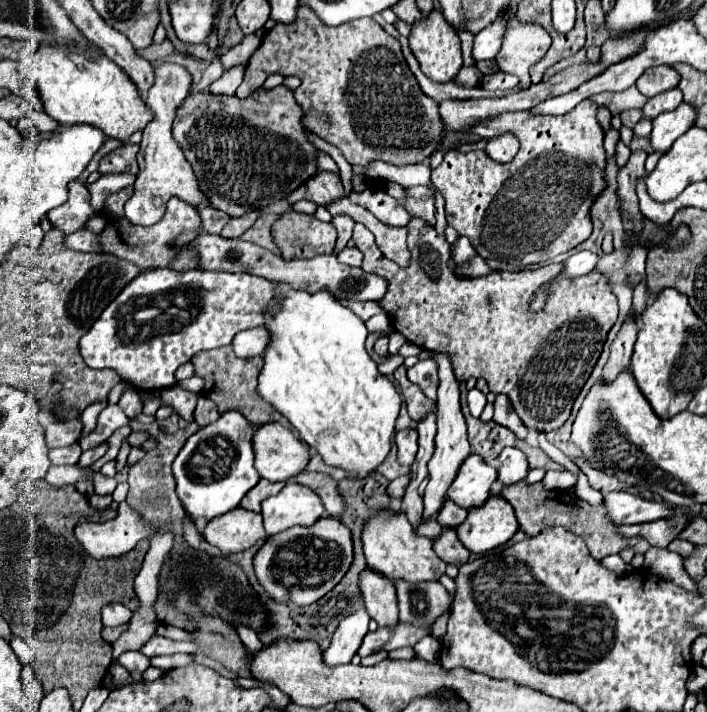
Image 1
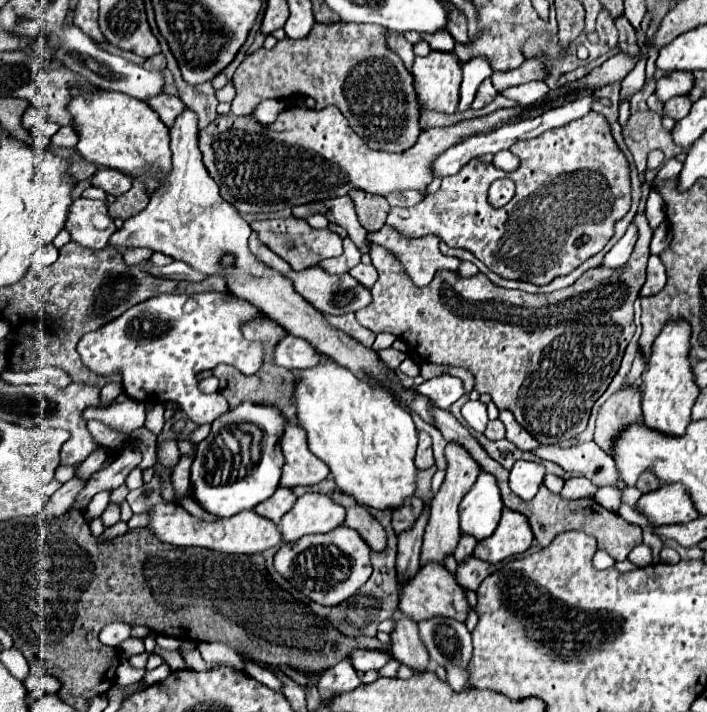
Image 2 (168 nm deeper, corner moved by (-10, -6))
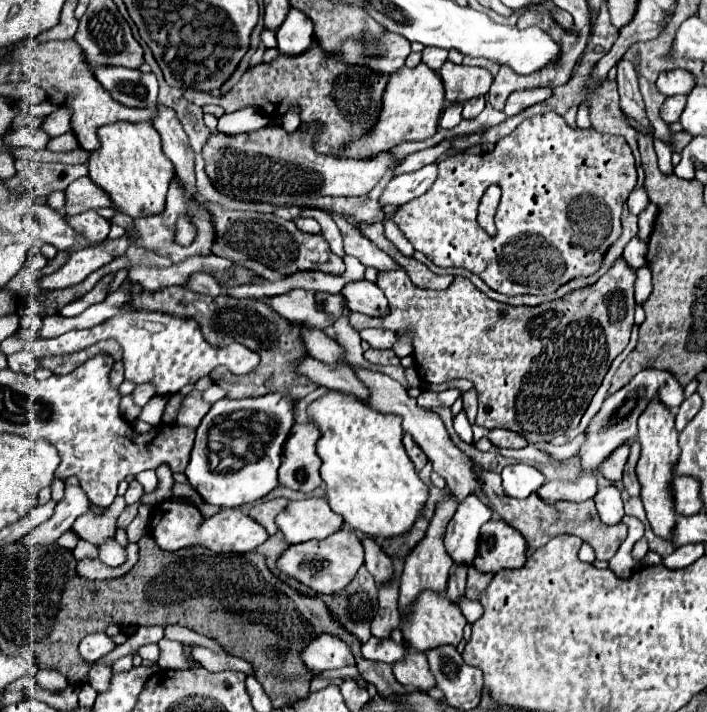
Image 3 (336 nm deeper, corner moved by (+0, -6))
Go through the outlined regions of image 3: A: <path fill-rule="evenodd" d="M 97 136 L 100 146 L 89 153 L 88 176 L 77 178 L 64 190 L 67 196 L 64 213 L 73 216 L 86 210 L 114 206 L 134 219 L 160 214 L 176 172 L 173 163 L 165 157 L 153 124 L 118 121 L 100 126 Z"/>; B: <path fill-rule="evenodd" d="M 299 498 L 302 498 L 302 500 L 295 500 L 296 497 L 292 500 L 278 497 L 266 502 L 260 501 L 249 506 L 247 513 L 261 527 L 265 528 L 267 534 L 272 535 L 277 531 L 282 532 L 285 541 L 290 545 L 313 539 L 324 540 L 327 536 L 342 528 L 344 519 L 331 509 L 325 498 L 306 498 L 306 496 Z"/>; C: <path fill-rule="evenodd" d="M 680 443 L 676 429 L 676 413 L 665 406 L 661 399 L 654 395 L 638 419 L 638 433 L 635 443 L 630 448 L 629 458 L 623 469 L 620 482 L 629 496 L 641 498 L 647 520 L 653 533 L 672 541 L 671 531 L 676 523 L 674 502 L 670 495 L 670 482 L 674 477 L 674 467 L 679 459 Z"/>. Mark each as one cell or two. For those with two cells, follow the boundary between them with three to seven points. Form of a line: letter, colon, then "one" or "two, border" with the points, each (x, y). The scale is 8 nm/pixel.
A: two, border (88, 174), (99, 187), (109, 194), (113, 205)
B: two, border (290, 500), (274, 518), (278, 530)
C: two, border (635, 442), (639, 445), (639, 456), (636, 461), (635, 472), (640, 484), (640, 495)

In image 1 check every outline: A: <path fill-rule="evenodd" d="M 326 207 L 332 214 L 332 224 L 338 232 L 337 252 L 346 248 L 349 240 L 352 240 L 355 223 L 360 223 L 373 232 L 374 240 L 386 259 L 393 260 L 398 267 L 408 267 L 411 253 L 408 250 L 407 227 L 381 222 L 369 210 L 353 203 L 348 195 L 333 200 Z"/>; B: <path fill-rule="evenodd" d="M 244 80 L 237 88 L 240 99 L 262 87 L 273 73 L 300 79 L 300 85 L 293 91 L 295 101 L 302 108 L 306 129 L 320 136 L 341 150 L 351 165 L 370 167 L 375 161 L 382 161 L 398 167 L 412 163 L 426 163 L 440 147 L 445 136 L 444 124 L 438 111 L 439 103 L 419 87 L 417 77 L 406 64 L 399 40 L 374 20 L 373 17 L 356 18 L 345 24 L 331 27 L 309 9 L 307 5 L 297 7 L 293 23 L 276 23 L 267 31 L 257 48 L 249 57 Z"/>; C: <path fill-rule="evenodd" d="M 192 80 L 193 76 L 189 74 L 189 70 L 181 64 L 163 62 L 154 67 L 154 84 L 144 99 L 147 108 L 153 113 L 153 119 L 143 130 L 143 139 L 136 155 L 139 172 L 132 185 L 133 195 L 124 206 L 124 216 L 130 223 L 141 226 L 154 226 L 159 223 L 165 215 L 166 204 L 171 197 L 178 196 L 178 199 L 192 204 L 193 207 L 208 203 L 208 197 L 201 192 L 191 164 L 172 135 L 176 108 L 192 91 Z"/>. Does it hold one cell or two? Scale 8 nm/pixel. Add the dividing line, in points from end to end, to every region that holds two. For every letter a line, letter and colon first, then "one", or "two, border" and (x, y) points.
A: two, border (332, 217), (337, 213), (345, 213), (356, 222)
B: one
C: one

